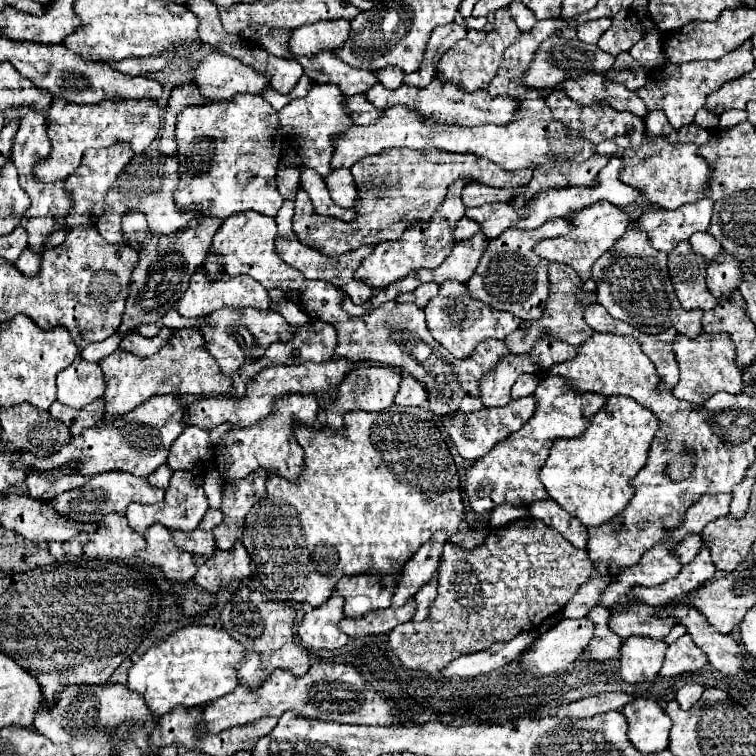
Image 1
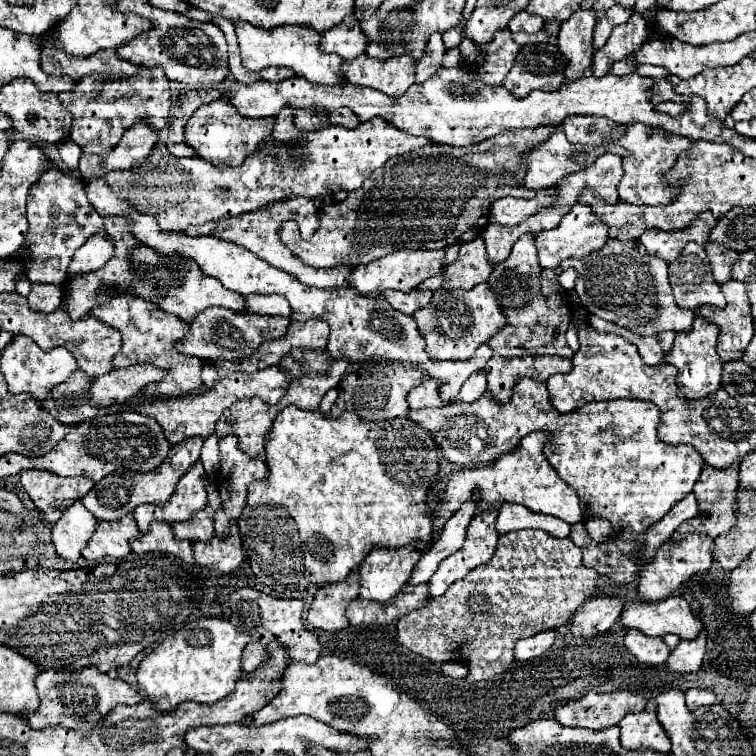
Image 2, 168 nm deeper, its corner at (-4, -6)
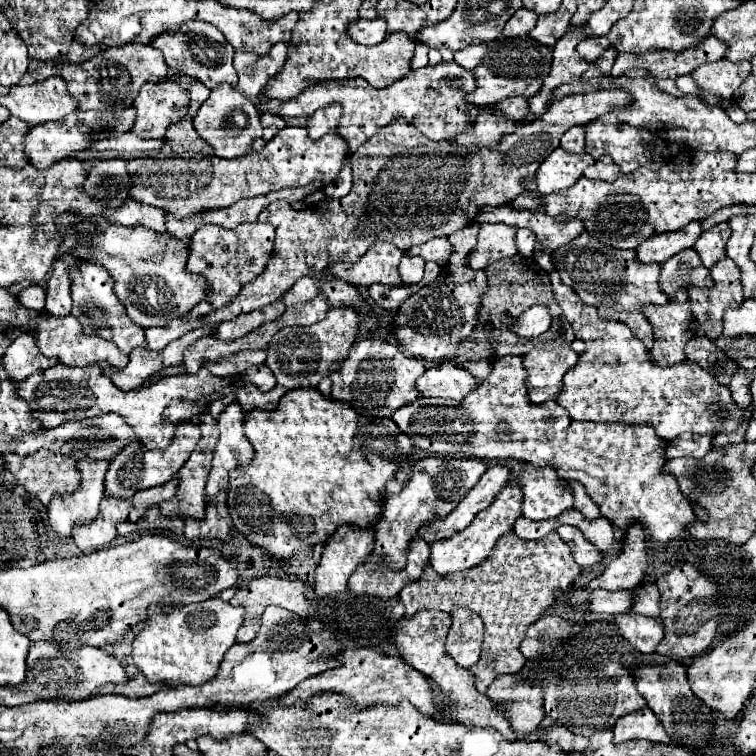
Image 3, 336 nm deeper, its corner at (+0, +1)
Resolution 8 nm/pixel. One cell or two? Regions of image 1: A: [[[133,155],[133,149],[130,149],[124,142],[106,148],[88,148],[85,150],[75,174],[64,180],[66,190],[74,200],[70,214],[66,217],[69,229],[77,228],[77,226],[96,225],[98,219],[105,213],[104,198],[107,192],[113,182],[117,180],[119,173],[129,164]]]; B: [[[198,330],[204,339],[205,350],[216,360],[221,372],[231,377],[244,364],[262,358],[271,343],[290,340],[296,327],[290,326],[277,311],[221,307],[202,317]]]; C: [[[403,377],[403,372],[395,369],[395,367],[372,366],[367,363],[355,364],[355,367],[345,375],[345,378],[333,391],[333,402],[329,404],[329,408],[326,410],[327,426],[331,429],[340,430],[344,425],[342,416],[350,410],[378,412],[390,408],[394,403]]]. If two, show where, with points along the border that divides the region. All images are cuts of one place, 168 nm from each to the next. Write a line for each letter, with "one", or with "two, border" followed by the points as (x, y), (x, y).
A: one
B: one
C: one

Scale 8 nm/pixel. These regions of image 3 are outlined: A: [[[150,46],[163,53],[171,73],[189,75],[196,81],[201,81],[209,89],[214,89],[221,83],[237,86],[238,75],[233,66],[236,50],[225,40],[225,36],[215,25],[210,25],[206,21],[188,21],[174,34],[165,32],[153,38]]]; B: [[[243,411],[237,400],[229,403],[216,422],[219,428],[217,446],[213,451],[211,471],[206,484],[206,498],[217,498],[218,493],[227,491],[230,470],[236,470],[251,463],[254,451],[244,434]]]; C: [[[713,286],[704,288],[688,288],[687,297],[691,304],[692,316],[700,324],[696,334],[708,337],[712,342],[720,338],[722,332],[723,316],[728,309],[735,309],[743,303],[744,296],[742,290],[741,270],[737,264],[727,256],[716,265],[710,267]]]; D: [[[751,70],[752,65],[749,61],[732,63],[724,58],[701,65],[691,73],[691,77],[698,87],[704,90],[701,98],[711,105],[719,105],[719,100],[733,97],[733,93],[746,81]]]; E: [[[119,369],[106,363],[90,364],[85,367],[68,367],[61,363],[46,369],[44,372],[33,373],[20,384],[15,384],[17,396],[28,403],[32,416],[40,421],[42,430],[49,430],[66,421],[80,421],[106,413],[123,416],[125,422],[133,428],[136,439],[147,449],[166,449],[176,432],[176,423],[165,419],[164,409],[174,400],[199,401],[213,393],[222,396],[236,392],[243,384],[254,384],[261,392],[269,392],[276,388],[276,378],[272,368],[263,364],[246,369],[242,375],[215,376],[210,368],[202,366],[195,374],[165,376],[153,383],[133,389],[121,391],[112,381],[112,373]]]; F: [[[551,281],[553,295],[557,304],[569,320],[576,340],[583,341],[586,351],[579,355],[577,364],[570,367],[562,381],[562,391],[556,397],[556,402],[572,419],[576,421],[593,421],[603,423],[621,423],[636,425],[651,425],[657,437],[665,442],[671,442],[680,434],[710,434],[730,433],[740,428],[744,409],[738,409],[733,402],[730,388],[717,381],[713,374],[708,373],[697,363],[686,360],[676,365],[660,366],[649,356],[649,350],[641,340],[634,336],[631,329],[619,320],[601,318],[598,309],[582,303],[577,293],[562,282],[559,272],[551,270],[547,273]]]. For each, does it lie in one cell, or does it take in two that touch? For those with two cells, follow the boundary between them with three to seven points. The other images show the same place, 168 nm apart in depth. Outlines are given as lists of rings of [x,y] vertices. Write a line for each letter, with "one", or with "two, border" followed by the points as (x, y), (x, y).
A: one
B: one
C: one
D: one
E: one
F: one

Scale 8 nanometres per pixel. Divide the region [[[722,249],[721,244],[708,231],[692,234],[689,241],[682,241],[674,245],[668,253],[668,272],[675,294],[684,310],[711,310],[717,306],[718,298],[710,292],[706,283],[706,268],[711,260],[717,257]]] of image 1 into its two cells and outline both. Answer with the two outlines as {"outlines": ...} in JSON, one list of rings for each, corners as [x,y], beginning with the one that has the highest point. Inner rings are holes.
{"outlines":[[[[708,231],[692,234],[688,242],[691,243],[694,251],[706,258],[708,263],[714,260],[722,249],[721,244]]],[[[682,241],[668,253],[668,272],[675,294],[684,310],[711,310],[718,298],[706,283],[708,262],[693,250],[691,243]]]]}

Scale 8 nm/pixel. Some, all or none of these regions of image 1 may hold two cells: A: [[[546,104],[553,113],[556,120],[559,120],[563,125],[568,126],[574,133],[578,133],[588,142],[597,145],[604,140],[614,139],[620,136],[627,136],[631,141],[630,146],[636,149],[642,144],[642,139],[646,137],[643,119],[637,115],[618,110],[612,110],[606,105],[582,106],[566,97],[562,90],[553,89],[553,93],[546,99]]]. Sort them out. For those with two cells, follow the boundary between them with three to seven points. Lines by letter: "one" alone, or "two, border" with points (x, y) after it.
A: one

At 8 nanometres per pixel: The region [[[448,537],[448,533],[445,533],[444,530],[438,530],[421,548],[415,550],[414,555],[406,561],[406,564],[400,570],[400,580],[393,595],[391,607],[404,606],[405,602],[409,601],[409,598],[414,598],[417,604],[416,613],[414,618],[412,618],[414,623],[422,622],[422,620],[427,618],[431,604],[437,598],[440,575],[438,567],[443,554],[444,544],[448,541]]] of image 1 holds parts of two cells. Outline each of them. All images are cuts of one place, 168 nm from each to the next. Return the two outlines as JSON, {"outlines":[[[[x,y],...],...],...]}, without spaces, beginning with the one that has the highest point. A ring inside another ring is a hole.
{"outlines":[[[[438,530],[414,555],[406,561],[400,570],[400,580],[392,598],[392,608],[405,605],[409,598],[414,598],[421,586],[429,582],[435,571],[438,571],[444,544],[448,533]]],[[[435,571],[433,577],[429,579],[429,582],[421,586],[421,590],[418,590],[417,594],[414,596],[417,608],[412,622],[422,622],[422,620],[425,620],[429,615],[431,604],[433,604],[433,601],[437,598],[439,575],[440,571]]]]}

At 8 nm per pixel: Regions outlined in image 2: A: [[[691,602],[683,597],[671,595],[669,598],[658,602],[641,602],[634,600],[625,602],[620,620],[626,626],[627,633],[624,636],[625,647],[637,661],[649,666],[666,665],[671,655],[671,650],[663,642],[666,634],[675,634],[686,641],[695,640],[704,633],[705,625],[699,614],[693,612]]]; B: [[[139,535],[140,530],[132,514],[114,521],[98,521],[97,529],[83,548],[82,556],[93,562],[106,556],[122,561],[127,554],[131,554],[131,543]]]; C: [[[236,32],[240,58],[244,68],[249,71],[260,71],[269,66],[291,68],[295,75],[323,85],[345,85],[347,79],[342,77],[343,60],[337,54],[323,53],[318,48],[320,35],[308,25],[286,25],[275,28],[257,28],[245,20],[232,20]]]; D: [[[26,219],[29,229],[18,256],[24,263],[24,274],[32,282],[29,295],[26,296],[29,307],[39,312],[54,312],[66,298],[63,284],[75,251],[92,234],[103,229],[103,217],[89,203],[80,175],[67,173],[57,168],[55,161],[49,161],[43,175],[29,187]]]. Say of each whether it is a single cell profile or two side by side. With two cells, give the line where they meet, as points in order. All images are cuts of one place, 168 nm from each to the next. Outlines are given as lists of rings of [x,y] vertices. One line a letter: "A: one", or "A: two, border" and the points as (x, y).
A: two, border (628, 629), (635, 628), (647, 635), (662, 637)
B: one
C: one
D: two, border (32, 283), (52, 282), (62, 284)

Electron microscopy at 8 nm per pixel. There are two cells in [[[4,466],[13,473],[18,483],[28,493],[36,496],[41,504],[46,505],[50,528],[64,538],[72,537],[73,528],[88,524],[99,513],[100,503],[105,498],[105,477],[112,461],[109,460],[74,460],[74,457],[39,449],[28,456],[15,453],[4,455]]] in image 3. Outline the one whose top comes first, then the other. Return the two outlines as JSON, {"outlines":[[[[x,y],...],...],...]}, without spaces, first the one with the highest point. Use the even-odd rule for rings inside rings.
{"outlines":[[[[42,448],[28,456],[6,453],[4,459],[4,466],[7,466],[7,469],[13,473],[18,483],[20,483],[30,495],[36,496],[38,501],[41,501],[43,505],[48,505],[53,496],[72,493],[79,488],[80,473],[75,466],[76,460],[74,460],[74,457],[54,453],[53,451]]],[[[76,460],[75,466],[80,473],[79,488],[72,493],[53,496],[52,500],[46,505],[48,509],[46,516],[49,518],[50,528],[54,529],[58,536],[63,539],[72,537],[73,528],[77,525],[88,524],[97,517],[100,503],[106,496],[104,482],[111,462],[109,460]]]]}

